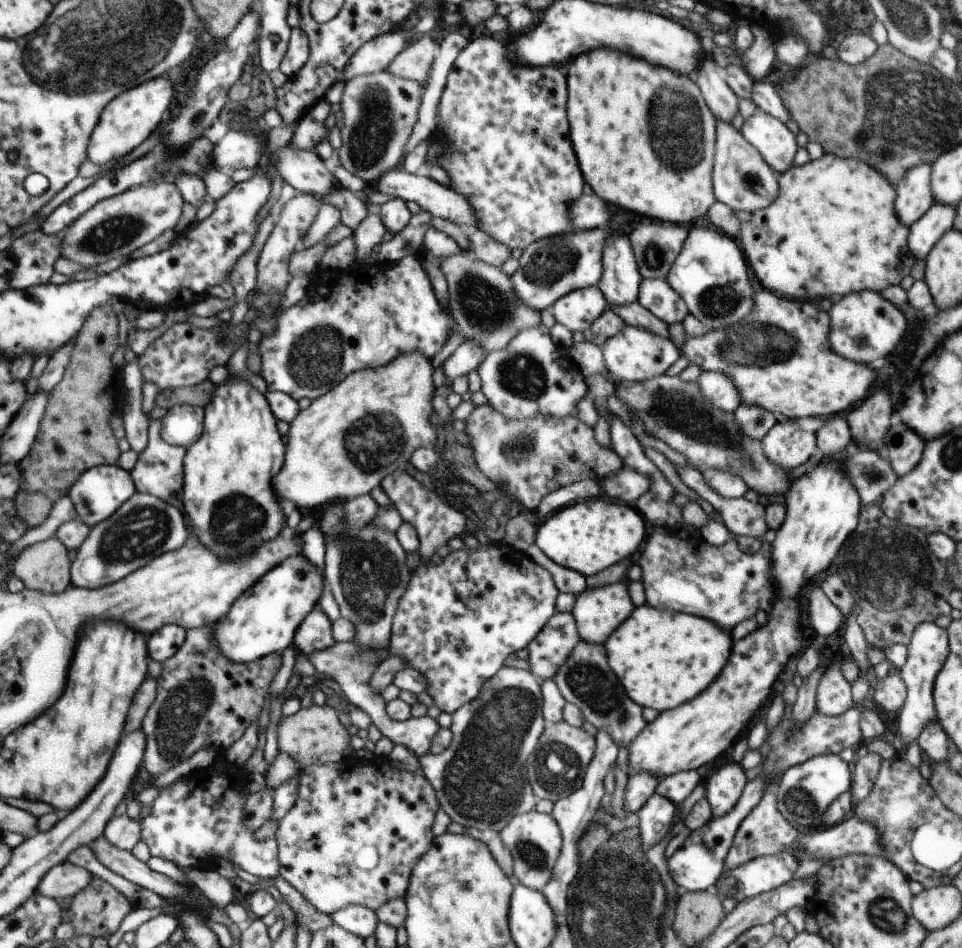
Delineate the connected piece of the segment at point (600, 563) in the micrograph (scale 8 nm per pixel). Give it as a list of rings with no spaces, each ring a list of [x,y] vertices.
[[[597,497],[560,508],[548,520],[541,521],[535,544],[550,561],[588,578],[623,559],[635,558],[645,537],[646,524],[635,506]]]

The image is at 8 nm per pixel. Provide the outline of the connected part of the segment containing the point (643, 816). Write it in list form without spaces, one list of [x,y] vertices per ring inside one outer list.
[[[655,792],[637,814],[640,818],[638,828],[642,847],[646,852],[662,842],[664,838],[668,838],[668,834],[673,829],[676,806]]]

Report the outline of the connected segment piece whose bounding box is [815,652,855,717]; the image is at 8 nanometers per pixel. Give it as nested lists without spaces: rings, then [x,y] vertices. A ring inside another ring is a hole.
[[[844,652],[836,654],[833,665],[828,666],[820,680],[815,708],[817,712],[828,717],[838,717],[855,707],[851,694],[851,684],[840,672],[839,664],[846,656]]]

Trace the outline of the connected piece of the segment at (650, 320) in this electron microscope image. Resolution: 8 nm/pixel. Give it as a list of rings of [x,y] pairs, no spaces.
[[[637,301],[618,307],[608,305],[608,308],[618,315],[626,325],[631,325],[638,329],[642,328],[670,339],[669,326],[654,316],[652,312],[645,310]]]

